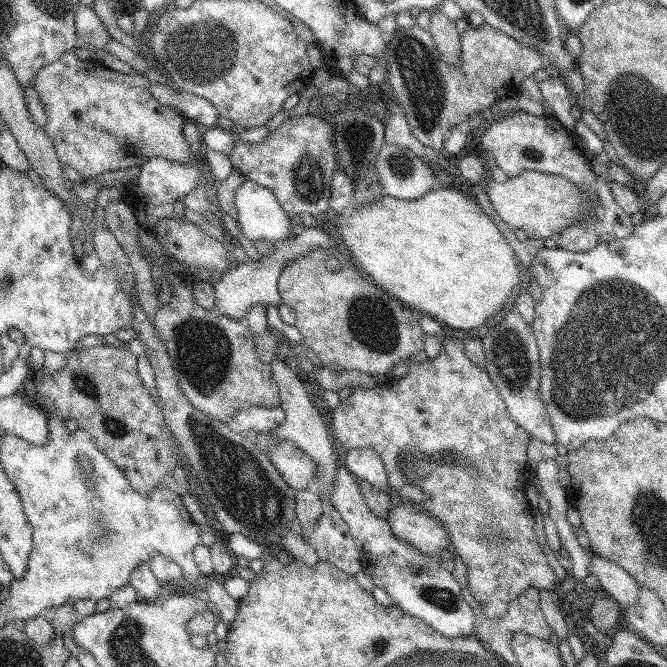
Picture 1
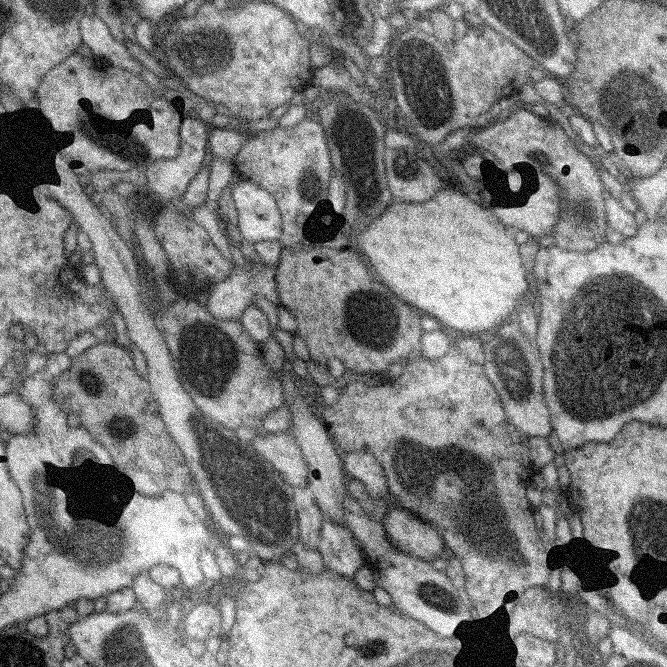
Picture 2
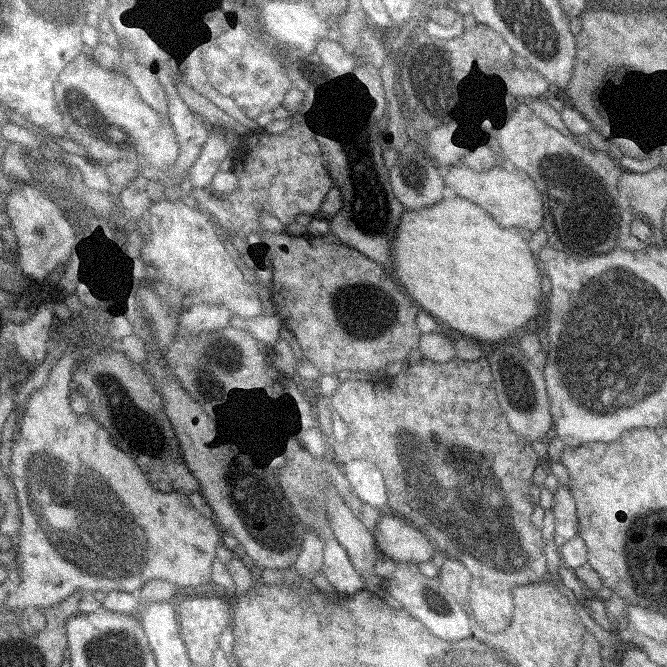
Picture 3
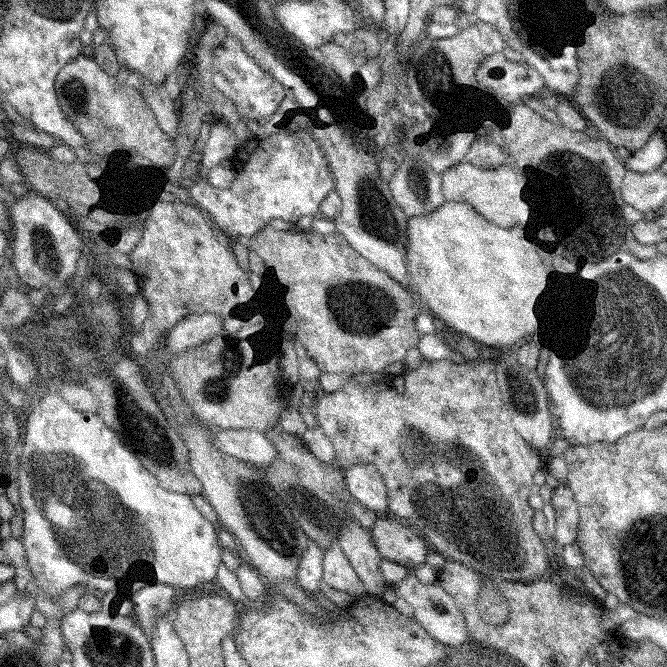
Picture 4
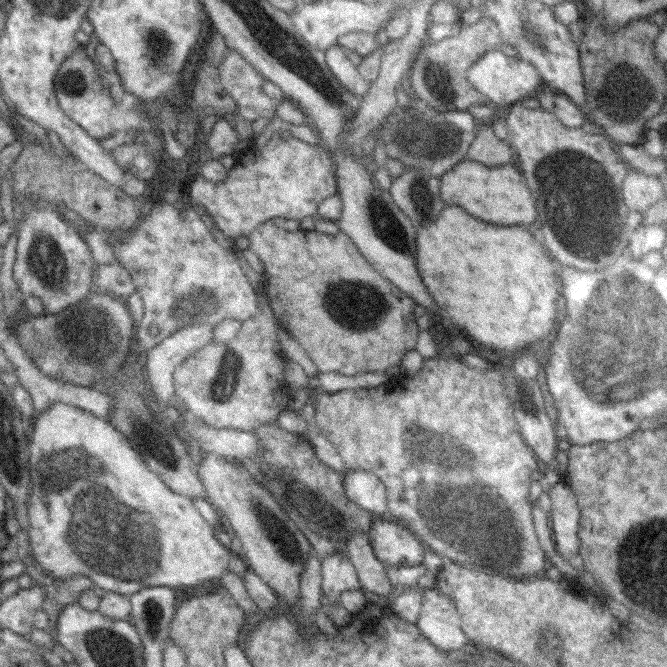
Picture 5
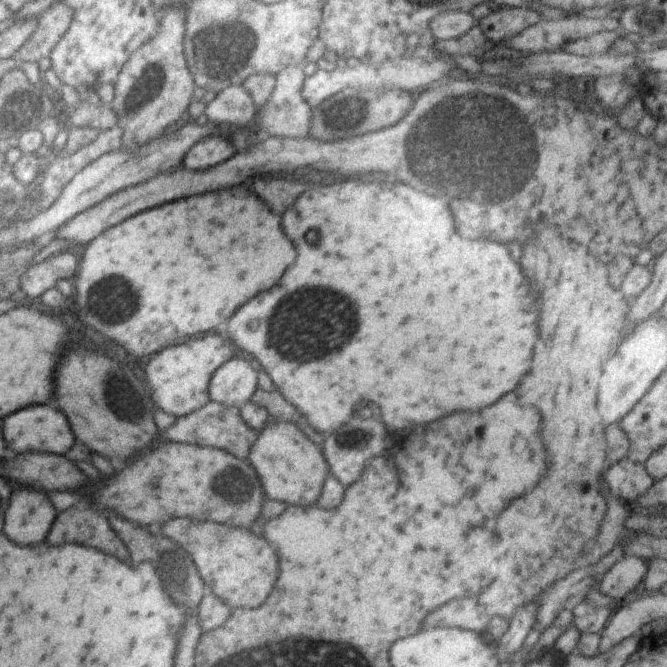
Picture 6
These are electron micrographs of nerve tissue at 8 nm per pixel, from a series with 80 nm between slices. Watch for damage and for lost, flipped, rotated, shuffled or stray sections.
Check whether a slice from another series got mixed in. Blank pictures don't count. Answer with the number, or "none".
6

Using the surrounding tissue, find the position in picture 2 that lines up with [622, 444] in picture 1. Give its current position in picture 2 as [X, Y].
[622, 444]

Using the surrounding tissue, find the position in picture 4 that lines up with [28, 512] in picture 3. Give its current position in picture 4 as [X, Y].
[28, 512]

